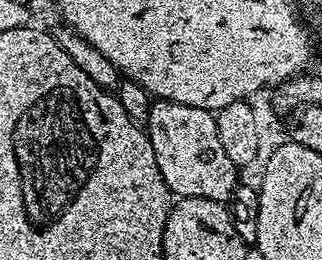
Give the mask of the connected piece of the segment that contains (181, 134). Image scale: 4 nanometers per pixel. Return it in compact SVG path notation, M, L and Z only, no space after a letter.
M155 100L151 103L147 139L153 144L153 156L157 156L157 168L176 199L204 198L224 204L230 203L240 185L240 171L222 148L218 136L216 115L205 108L189 108L189 104L177 104Z

